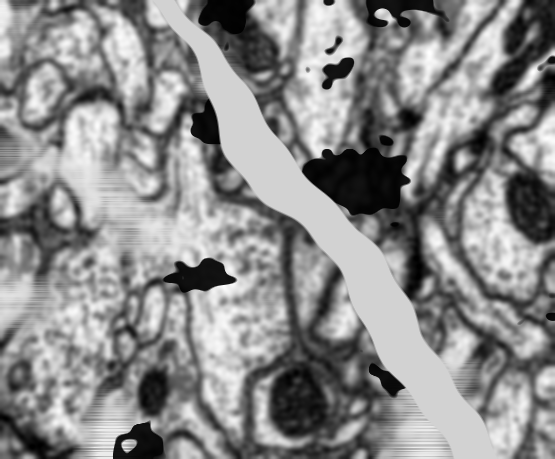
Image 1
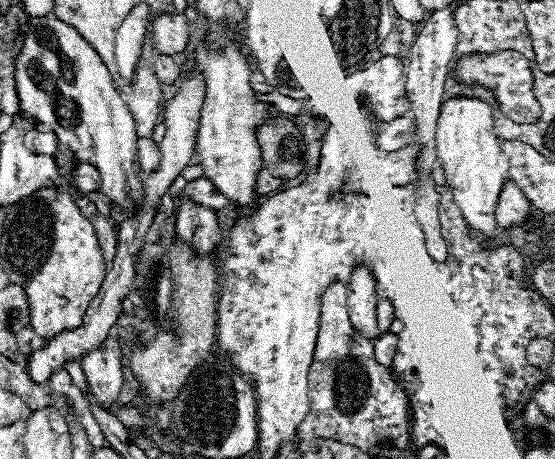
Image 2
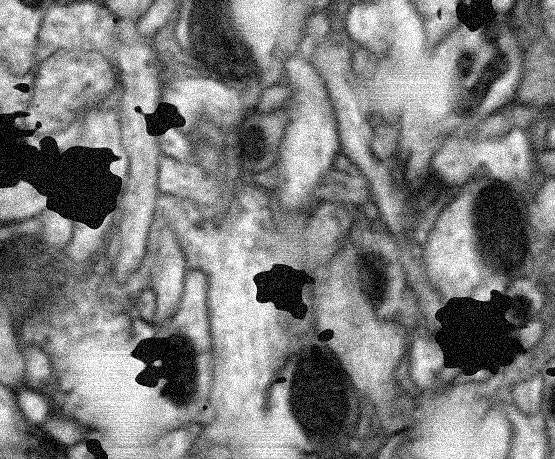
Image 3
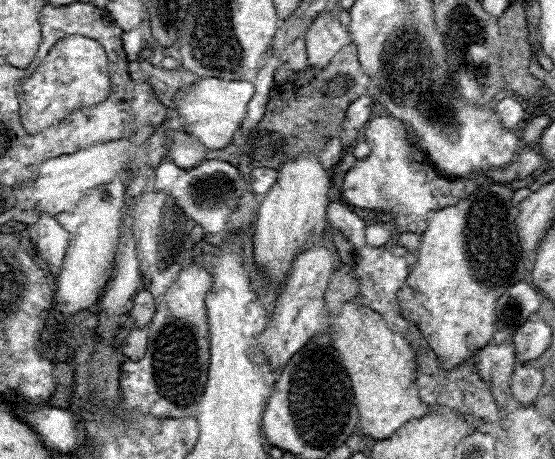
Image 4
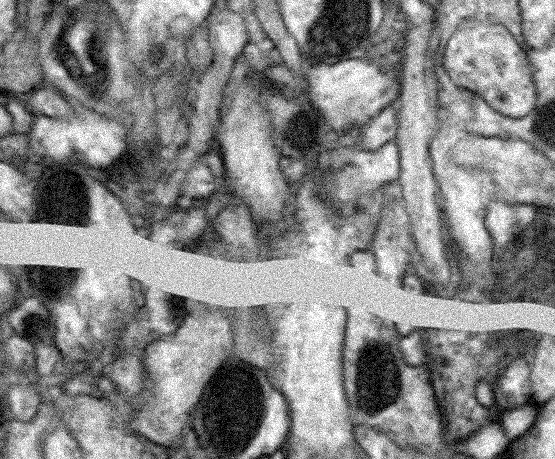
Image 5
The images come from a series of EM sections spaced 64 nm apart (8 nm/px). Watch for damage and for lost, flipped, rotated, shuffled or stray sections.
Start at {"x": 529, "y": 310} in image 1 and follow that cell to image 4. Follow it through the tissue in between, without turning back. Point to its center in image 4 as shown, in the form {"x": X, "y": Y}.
{"x": 494, "y": 365}

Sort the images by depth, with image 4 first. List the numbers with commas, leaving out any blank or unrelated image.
4, 5, 3, 2, 1

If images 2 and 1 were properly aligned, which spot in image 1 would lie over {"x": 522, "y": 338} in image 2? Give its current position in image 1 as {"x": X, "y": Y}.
{"x": 37, "y": 360}

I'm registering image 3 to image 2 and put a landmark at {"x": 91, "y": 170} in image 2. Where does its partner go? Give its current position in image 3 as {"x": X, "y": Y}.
{"x": 441, "y": 159}

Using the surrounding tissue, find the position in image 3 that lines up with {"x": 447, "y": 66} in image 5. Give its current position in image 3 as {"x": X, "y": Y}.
{"x": 111, "y": 87}

